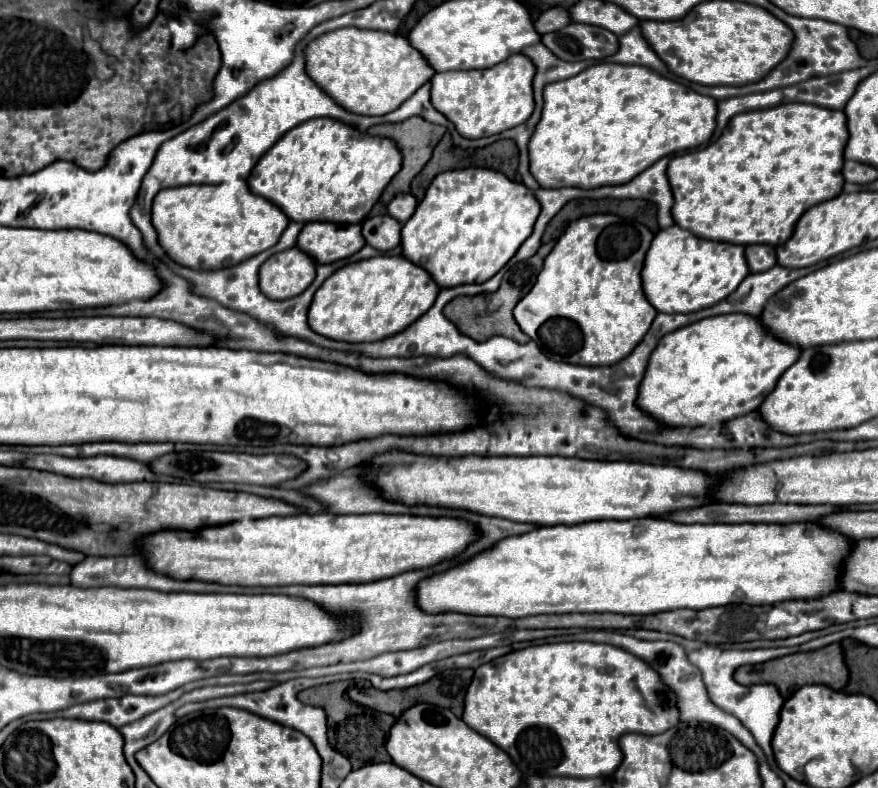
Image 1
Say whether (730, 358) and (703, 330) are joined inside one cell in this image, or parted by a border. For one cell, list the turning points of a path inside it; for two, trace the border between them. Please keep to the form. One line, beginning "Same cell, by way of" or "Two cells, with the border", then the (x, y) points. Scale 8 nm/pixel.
Same cell, by way of (731, 358)

